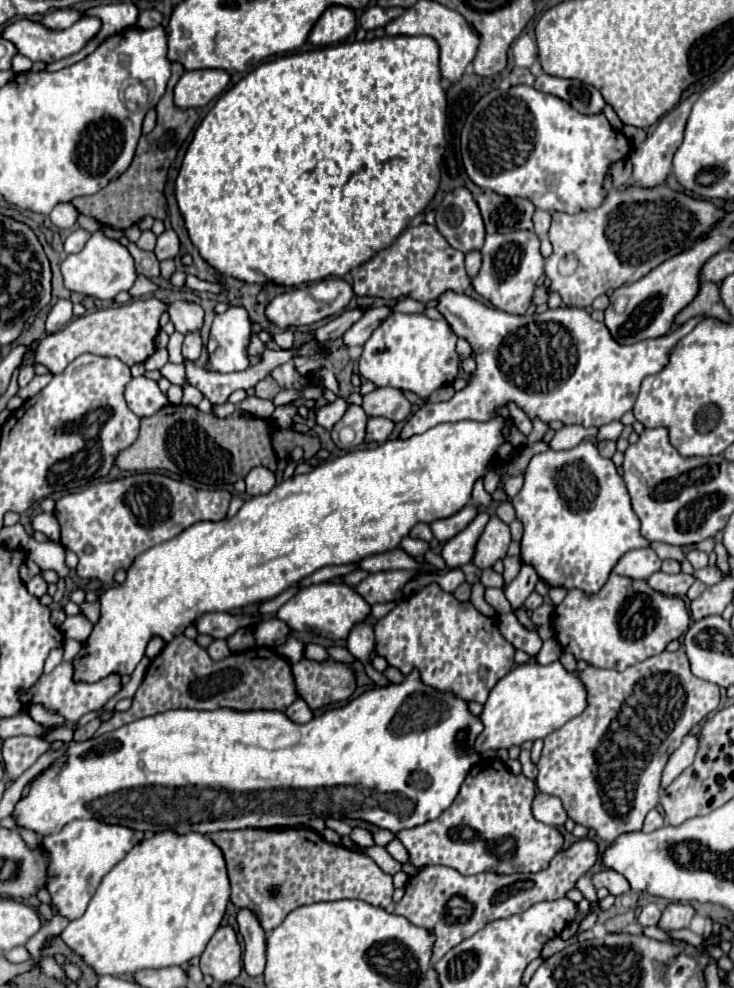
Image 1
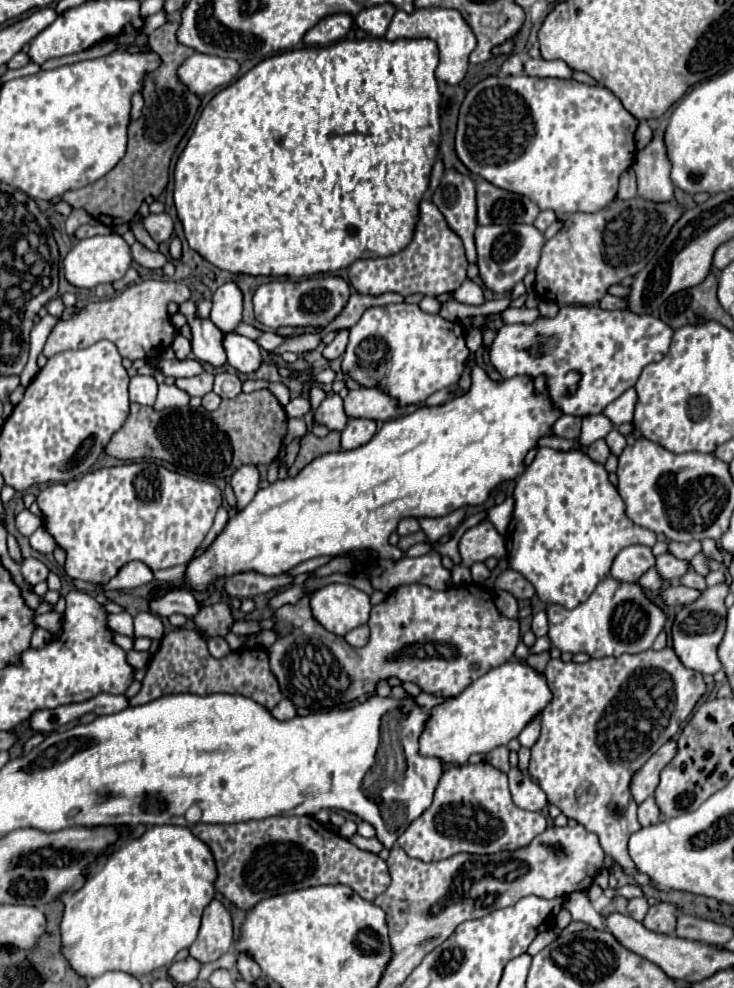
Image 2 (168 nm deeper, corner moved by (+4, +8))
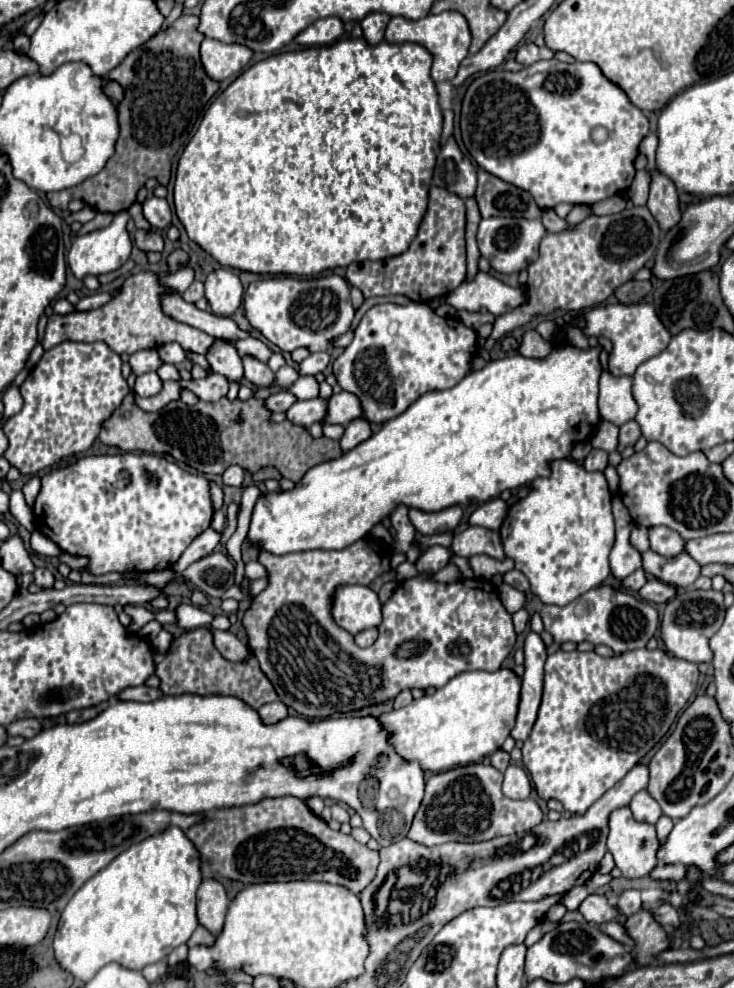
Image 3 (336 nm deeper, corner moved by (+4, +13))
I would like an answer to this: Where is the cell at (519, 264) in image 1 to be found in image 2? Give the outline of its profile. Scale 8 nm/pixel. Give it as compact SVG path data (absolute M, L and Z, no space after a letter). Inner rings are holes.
M531 224L519 226L477 226L475 230L475 244L477 244L477 266L481 272L483 282L493 292L511 292L513 286L523 280L529 270L537 268L541 248L545 244L543 234Z

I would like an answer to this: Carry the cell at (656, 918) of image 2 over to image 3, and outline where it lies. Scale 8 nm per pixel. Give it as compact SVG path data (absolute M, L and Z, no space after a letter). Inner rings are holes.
M647 909L627 917L625 931L637 943L637 947L635 947L635 951L637 951L637 955L635 955L637 965L655 963L655 955L669 947L667 931L663 929L663 925L659 925L655 921L653 913L647 911Z

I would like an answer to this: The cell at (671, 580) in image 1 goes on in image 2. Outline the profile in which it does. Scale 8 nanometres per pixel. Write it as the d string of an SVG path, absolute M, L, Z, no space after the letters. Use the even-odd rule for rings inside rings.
M651 568L651 570L647 570L641 578L639 578L639 582L637 582L643 590L653 590L653 592L657 592L657 590L661 590L661 586L663 586L663 580L659 578L659 574L657 574L657 570L655 568Z

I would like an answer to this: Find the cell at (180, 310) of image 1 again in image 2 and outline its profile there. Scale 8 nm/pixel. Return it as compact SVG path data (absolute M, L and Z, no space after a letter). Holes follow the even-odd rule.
M191 300L181 304L181 314L185 314L191 324L195 358L215 368L227 364L227 354L223 354L223 332L211 320L195 318L195 304Z

